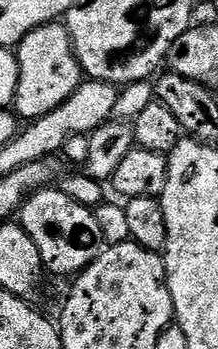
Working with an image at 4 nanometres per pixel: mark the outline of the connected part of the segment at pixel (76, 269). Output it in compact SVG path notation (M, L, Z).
M58 188L38 190L28 196L17 211L17 221L25 232L29 232L29 240L37 244L37 252L50 273L52 270L68 276L80 274L101 253L103 237L94 209L77 204L77 200L69 200L69 196Z

